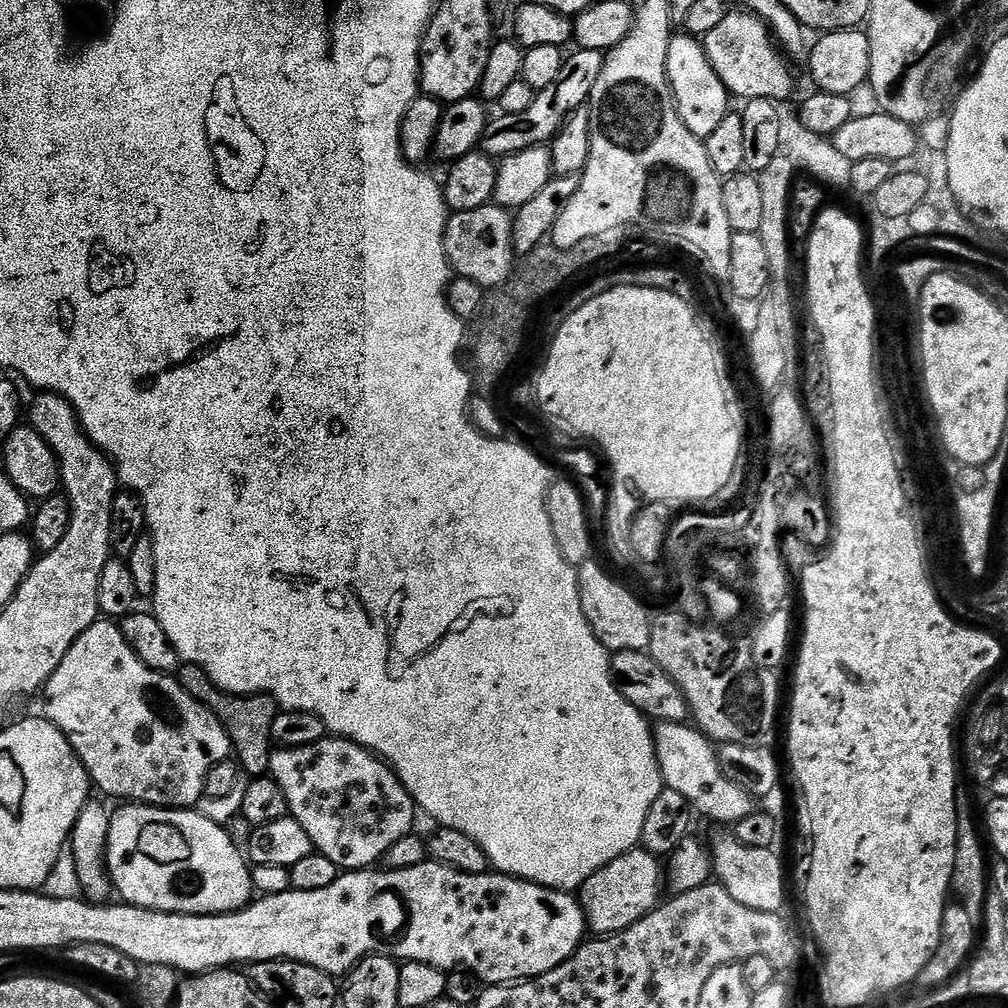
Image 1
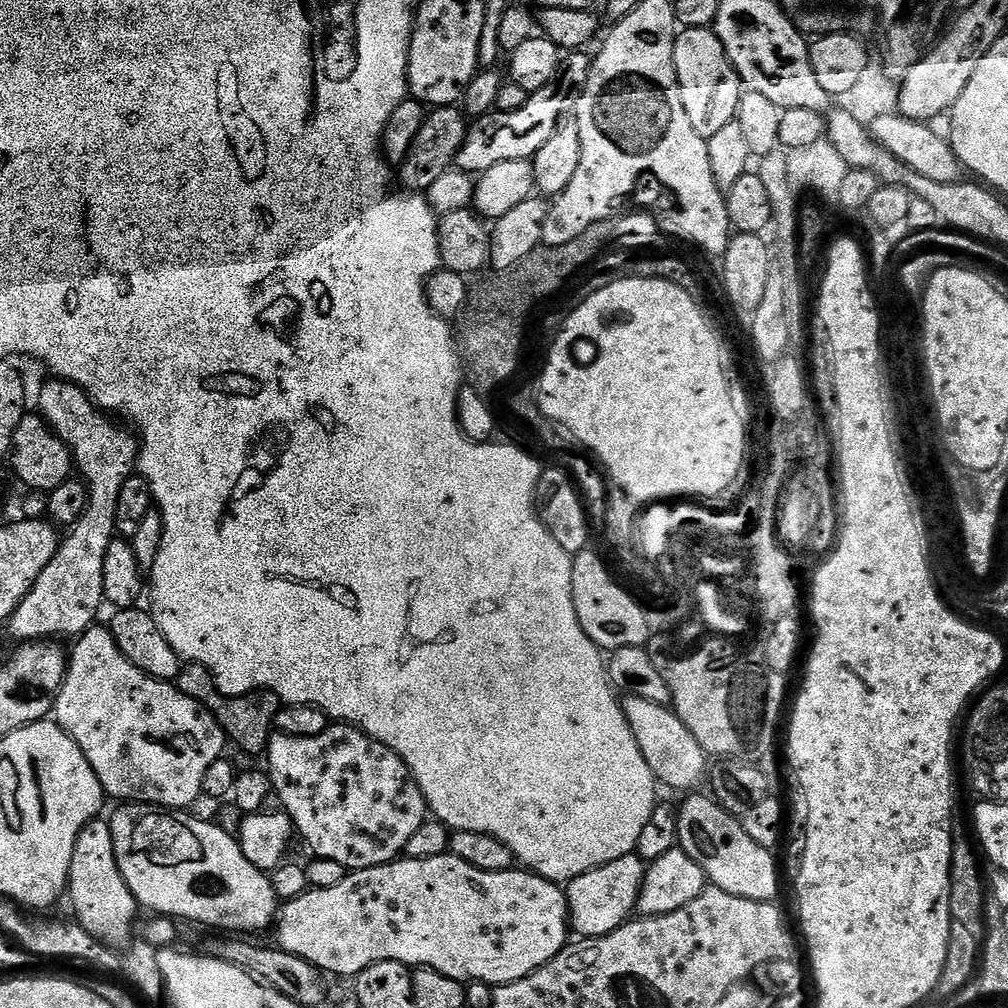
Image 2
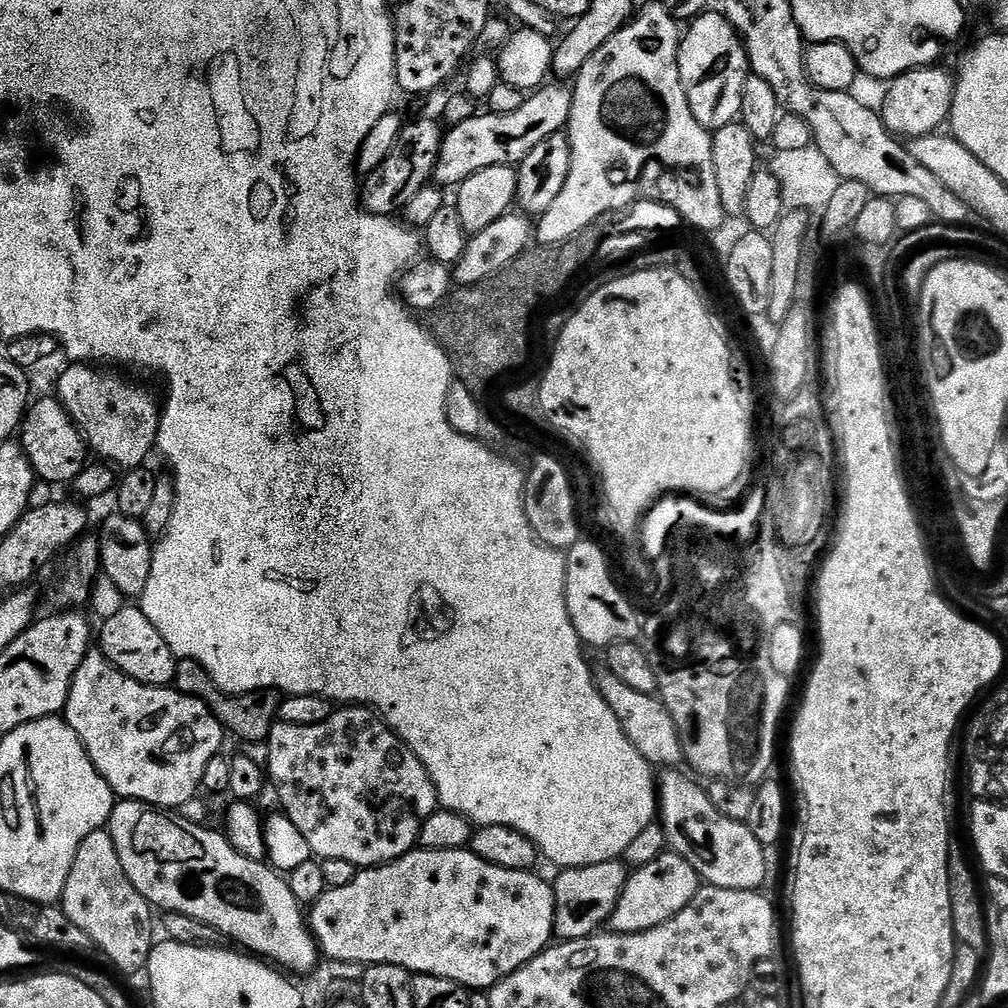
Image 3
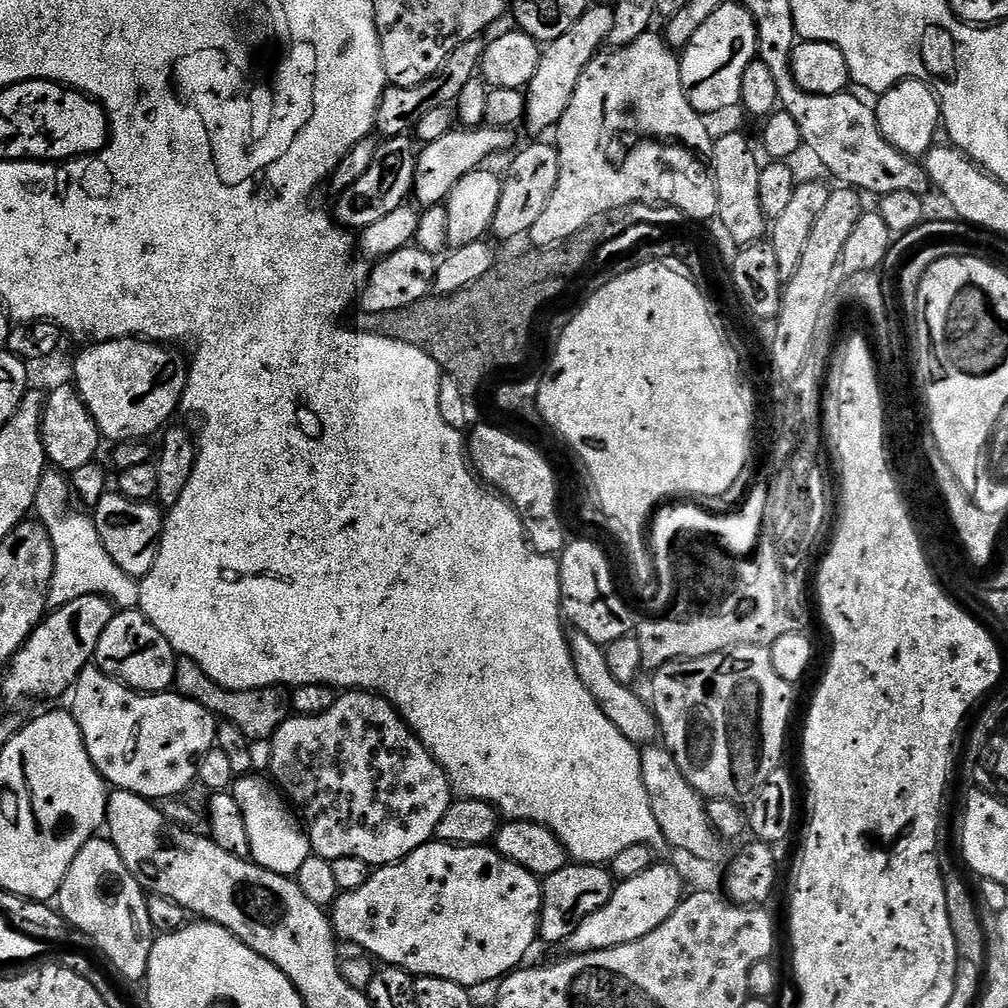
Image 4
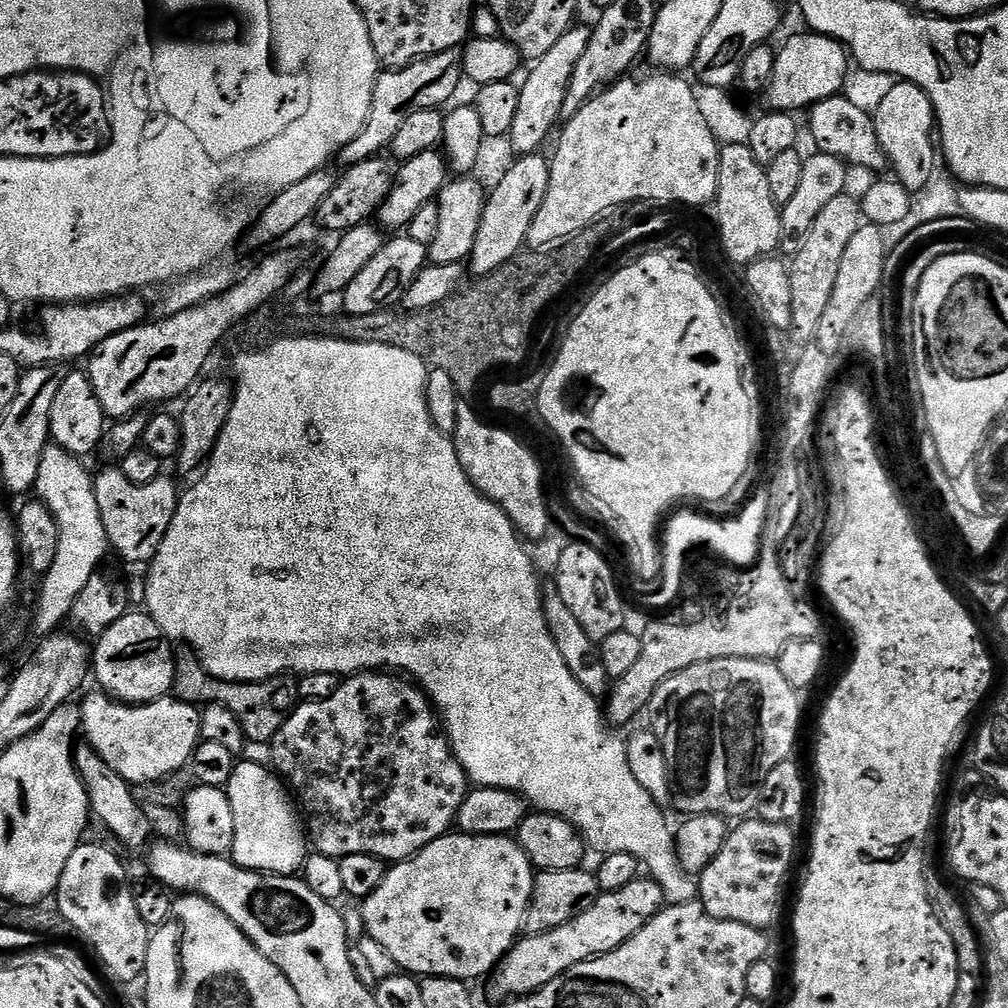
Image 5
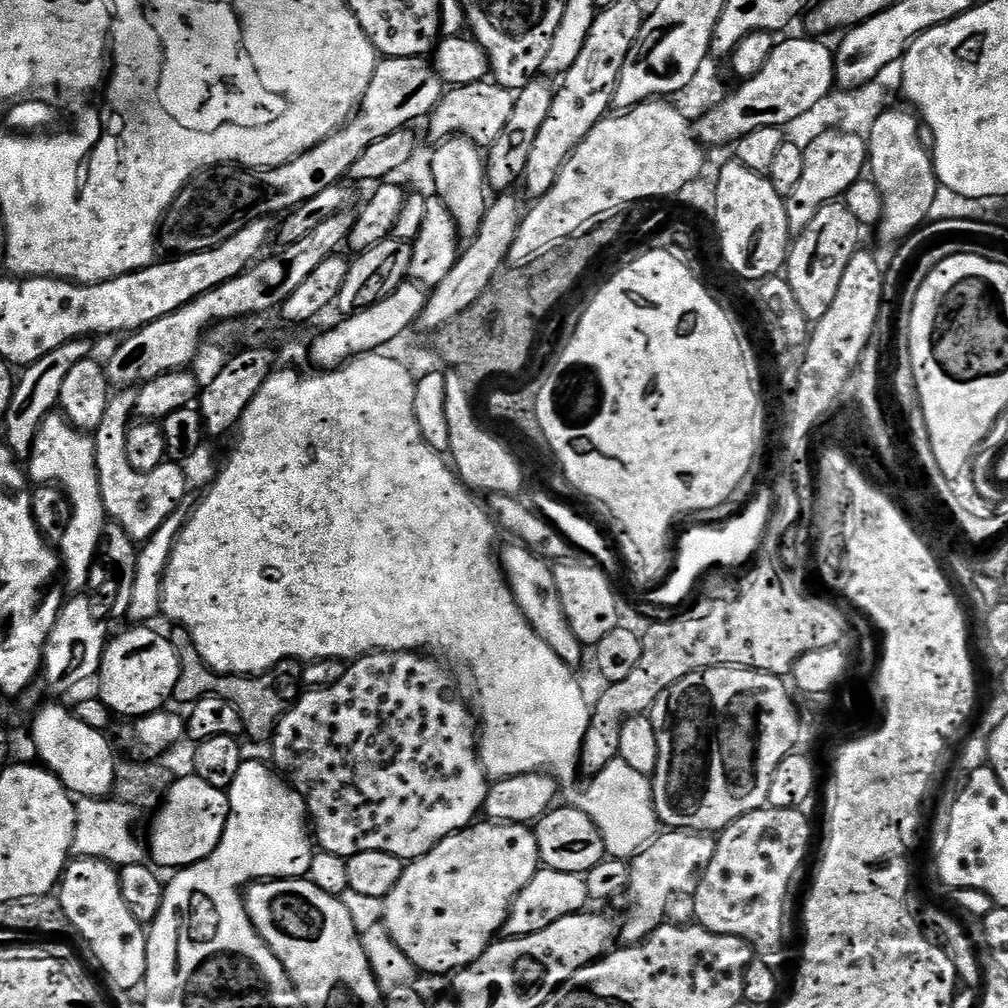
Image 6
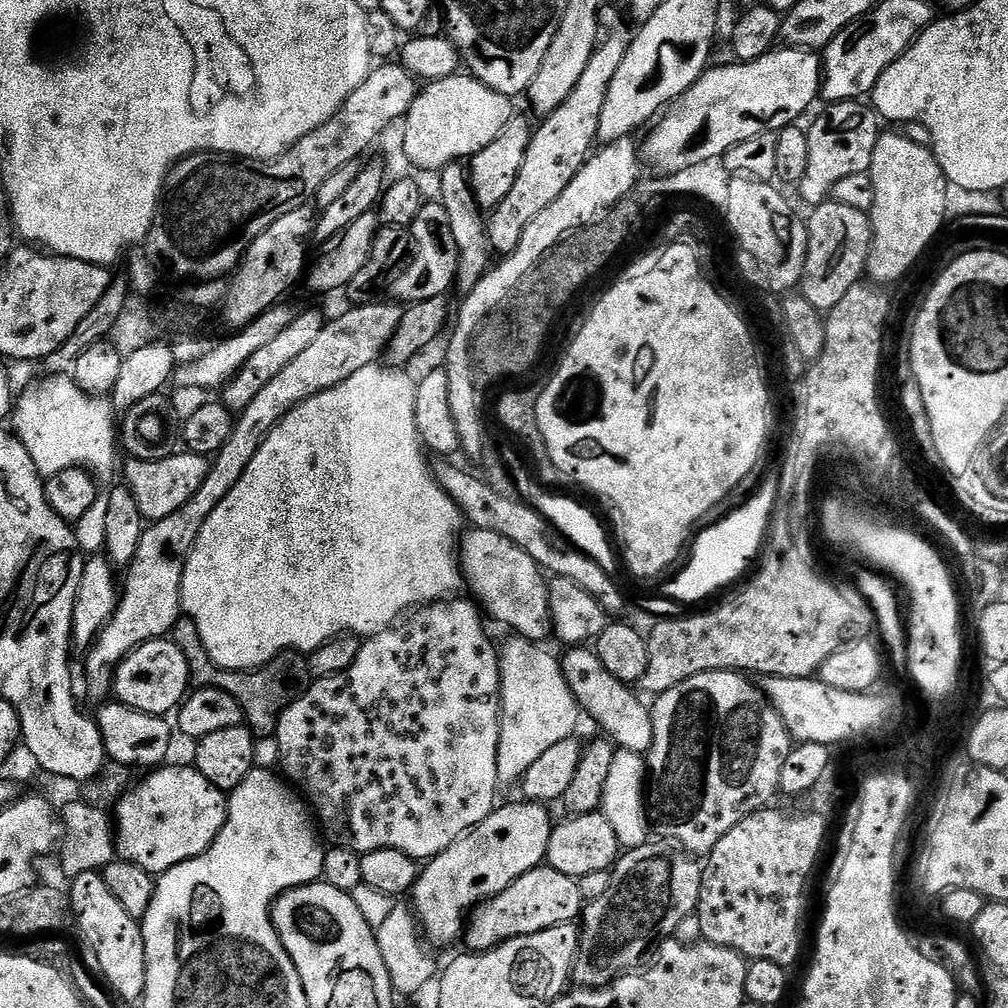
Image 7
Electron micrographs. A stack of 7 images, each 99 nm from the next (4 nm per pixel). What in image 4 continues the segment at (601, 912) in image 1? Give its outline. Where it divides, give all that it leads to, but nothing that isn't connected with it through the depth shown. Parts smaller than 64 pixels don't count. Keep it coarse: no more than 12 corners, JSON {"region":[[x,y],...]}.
{"region":[[569,862],[543,877],[539,939],[563,945],[610,902],[611,871]]}

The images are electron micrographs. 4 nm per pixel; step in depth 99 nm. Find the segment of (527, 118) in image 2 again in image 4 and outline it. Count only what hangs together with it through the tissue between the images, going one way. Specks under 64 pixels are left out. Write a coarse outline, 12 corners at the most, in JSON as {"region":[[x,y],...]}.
{"region":[[461,127],[419,149],[414,200],[444,204],[487,156],[507,128]]}

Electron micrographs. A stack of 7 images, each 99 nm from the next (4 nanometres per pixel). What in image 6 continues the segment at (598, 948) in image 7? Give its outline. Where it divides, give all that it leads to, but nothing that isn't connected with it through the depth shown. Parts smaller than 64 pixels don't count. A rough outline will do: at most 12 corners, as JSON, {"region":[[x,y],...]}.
{"region":[[664,830],[633,856],[618,928],[641,944],[710,866],[716,836]]}

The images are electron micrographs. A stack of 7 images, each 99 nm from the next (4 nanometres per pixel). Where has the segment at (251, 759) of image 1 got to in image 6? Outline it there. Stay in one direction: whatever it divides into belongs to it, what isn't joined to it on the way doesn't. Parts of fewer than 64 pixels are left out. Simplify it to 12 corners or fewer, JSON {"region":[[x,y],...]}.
{"region":[[176,626],[172,700],[226,698],[247,739],[271,741],[302,695],[304,664],[283,660],[255,678],[221,674]]}

